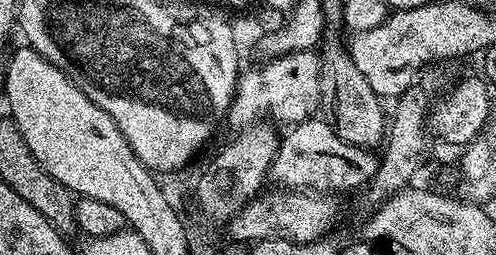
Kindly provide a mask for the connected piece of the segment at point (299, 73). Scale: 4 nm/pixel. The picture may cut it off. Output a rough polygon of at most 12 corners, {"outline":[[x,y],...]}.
{"outline":[[315,50],[244,69],[226,121],[294,124],[319,106]]}

